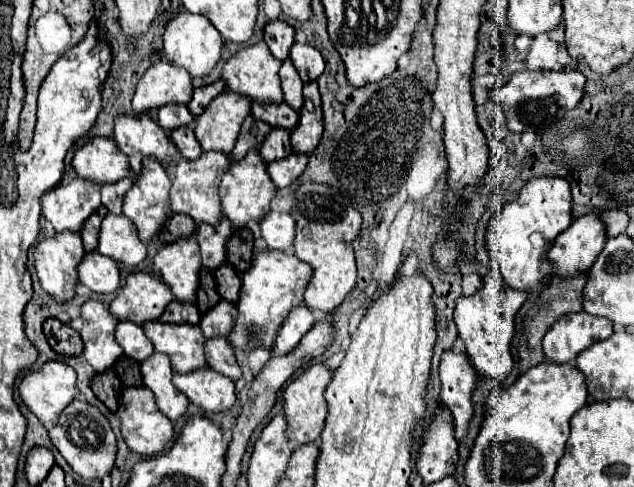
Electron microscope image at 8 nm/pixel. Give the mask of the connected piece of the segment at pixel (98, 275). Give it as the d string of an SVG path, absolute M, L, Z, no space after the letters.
M98 251L86 253L78 265L80 283L96 293L114 293L120 287L120 271L114 259L100 255Z

